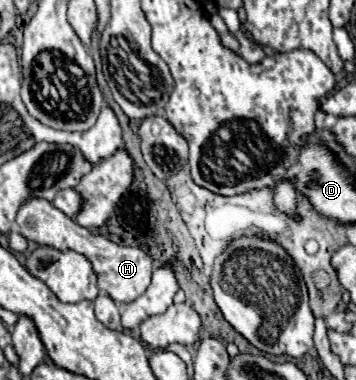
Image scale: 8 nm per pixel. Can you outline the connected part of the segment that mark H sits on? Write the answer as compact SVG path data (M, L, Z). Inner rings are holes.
M28 200L28 204L24 204L24 208L20 208L20 212L16 216L16 224L18 224L18 232L26 240L32 240L40 246L52 246L60 252L74 250L74 252L86 256L98 278L98 290L108 294L116 304L134 302L140 294L144 294L144 290L150 284L152 258L144 250L140 250L136 246L116 244L108 236L102 236L98 232L92 232L90 228L80 226L72 218L64 216L64 212L60 212L48 200Z

